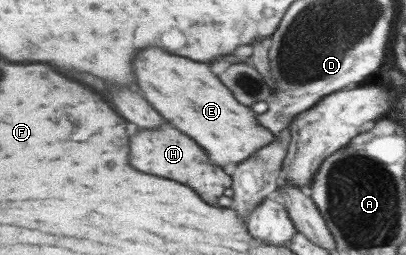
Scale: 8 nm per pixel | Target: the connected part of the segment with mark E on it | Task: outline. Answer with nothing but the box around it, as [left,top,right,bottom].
[136,47,278,167]

